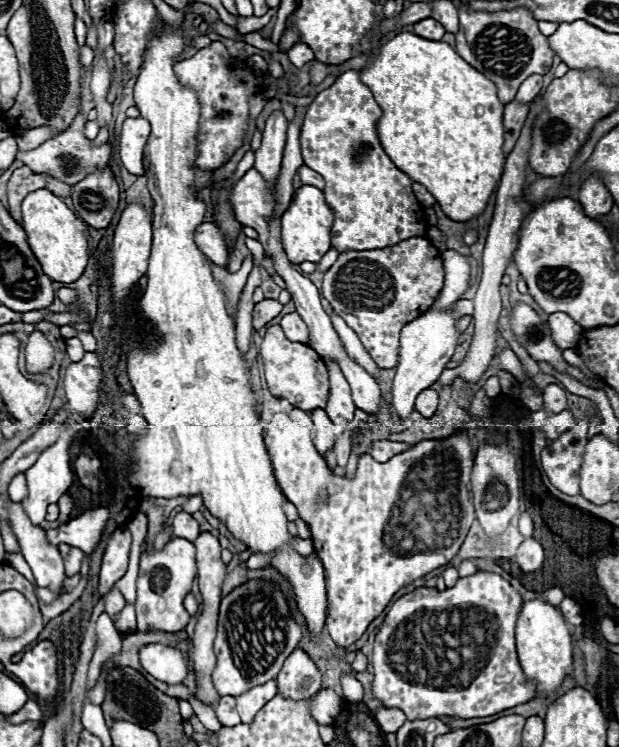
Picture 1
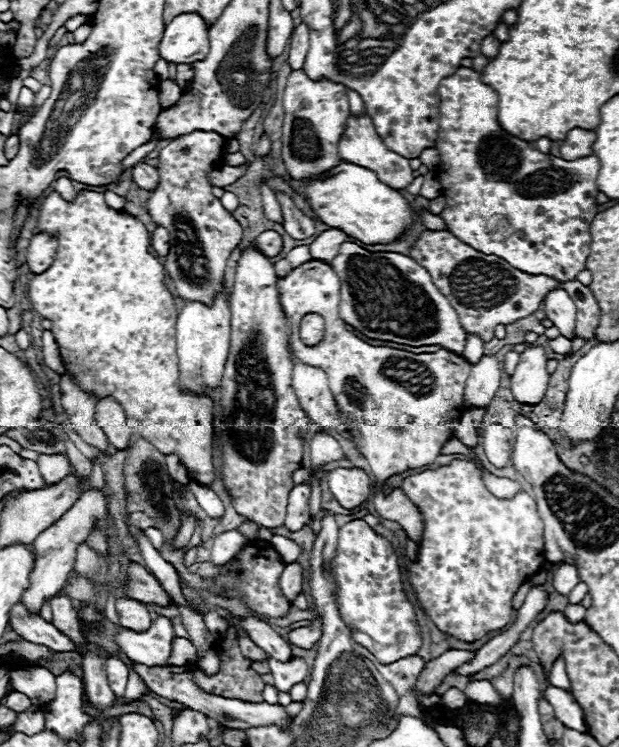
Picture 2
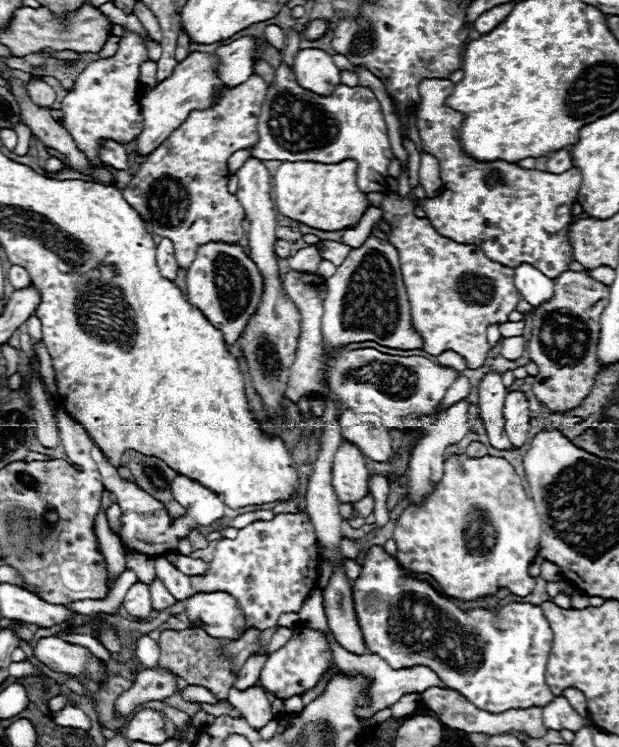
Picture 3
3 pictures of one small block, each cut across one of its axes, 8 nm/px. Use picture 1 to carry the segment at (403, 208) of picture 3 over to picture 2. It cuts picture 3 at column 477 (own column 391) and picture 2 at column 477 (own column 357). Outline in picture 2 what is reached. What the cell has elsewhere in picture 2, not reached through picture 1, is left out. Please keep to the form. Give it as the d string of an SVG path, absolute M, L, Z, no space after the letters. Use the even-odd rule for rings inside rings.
M424 230L416 238L412 258L430 272L438 290L450 300L450 304L458 312L464 330L468 334L480 334L484 342L492 340L494 328L498 324L508 326L520 318L534 314L540 308L542 298L546 298L546 294L554 290L554 286L560 286L556 278L544 274L526 274L512 268L498 256L482 254L446 230L444 232Z

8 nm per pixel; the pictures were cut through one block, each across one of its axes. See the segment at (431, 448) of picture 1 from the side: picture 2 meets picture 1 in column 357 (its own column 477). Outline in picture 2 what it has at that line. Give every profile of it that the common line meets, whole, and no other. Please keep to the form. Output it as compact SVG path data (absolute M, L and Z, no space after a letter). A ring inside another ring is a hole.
M456 460L438 470L416 474L416 492L406 494L424 516L424 534L418 558L410 568L410 582L436 628L462 642L476 642L488 632L508 626L514 616L512 596L544 564L544 528L532 496L526 492L510 500L492 496L472 460Z

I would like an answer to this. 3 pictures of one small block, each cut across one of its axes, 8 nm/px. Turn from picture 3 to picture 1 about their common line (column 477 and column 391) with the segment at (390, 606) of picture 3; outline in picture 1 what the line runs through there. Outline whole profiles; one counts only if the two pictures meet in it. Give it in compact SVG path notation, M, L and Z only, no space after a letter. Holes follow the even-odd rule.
M476 572L474 576L468 578L460 578L456 582L456 586L446 588L446 590L436 590L436 588L418 588L402 598L398 598L394 602L394 606L390 608L390 612L386 614L378 634L376 634L376 642L374 642L374 656L372 656L372 664L374 664L374 682L372 682L372 692L374 696L384 704L384 706L396 706L400 710L404 710L406 718L438 718L438 716L456 716L456 718L480 718L480 716L494 716L502 710L514 708L518 704L524 704L528 700L532 700L536 696L536 684L530 682L518 662L516 656L516 646L514 646L514 628L516 628L516 618L518 618L518 610L520 610L522 598L520 594L510 586L508 580L504 580L498 574L490 574L490 572Z

